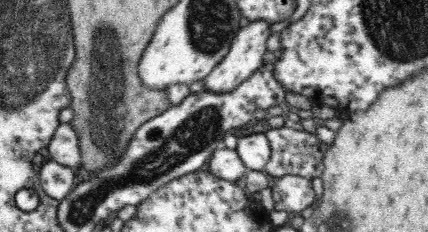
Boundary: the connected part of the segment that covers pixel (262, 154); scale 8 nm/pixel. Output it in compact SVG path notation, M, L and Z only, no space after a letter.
M265 133L240 136L235 149L248 170L264 171L271 156L271 147Z

